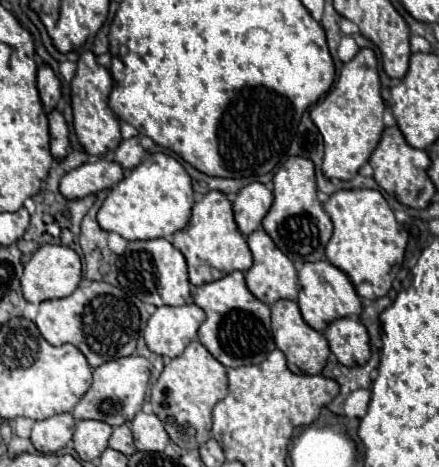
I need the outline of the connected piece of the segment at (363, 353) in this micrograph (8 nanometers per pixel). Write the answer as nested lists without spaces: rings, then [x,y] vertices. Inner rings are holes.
[[[339,318],[325,330],[331,352],[345,366],[363,366],[371,358],[367,328],[355,318]]]

